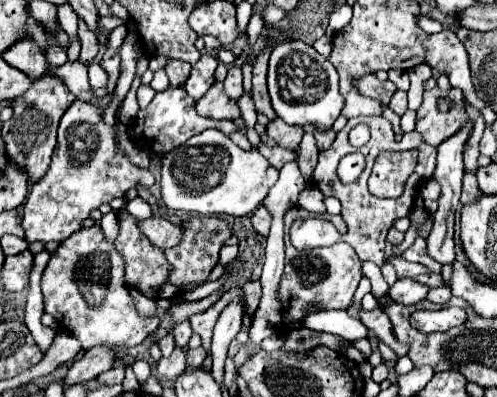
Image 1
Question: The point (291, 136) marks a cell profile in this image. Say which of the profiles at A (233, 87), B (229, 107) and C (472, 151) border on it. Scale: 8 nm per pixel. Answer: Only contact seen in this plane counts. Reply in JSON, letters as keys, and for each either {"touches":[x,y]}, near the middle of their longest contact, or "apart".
{"A":"apart","B":"apart","C":"apart"}

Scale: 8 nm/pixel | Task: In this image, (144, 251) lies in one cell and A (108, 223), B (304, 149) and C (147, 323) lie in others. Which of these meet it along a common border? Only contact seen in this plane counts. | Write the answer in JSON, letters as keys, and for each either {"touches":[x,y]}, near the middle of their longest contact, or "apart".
{"A":{"touches":[118,226]},"B":"apart","C":{"touches":[123,263]}}

